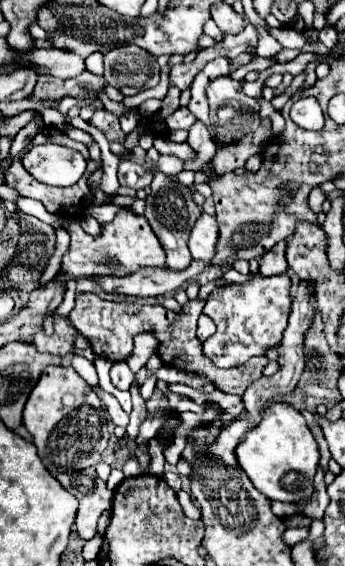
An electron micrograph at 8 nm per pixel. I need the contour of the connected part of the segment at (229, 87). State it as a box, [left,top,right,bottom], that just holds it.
[207,76,261,140]

